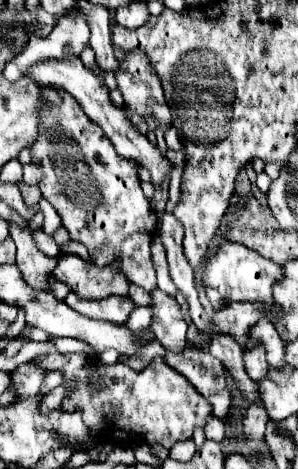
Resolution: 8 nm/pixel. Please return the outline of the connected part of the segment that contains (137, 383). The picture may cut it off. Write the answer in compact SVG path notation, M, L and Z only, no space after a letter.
M47 354L43 358L39 358L39 364L43 364L43 368L47 370L61 370L63 372L63 382L71 382L75 380L77 386L75 390L63 400L61 408L81 408L83 410L83 422L93 430L93 432L103 432L107 428L107 424L113 424L115 428L123 430L123 432L137 432L137 436L149 444L161 444L167 450L173 448L175 442L181 440L189 440L193 436L193 430L197 426L205 426L207 418L211 416L211 404L207 402L205 396L201 396L201 392L179 372L175 372L171 366L167 366L162 358L156 357L151 366L143 368L141 372L131 370L125 364L113 364L113 366L103 366L95 360L97 356L93 354L93 362L85 356L85 354Z

